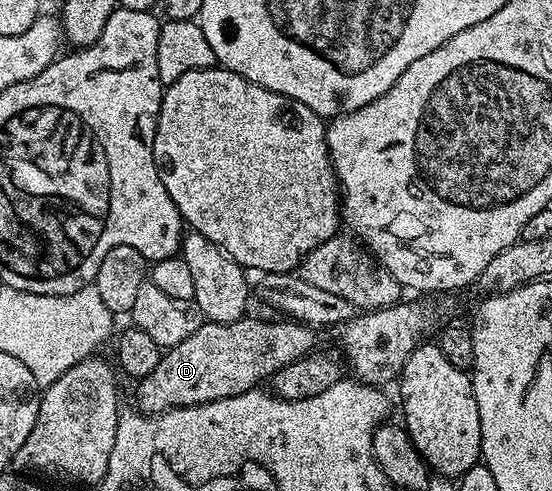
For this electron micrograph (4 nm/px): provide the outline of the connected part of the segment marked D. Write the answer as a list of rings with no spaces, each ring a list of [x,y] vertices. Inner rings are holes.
[[[244,318],[228,324],[204,322],[185,342],[166,349],[157,370],[138,381],[139,400],[147,410],[188,408],[194,404],[233,398],[258,389],[272,374],[316,351],[316,329],[298,322],[251,320]]]

